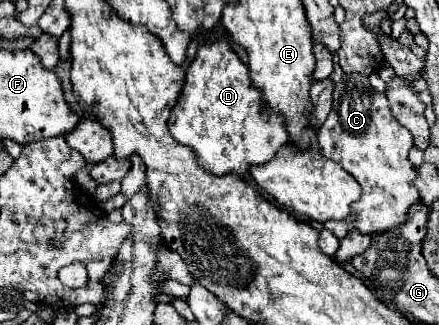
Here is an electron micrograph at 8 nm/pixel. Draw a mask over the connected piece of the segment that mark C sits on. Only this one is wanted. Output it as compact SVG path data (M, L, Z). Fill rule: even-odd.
M345 74L343 82L337 84L333 90L333 108L327 120L321 124L317 138L319 138L319 152L325 158L341 164L361 186L361 200L353 204L349 220L363 234L375 236L385 230L391 230L395 224L407 220L411 206L421 204L421 196L413 184L417 178L417 168L409 160L409 150L413 148L413 136L407 128L403 128L397 122L397 118L393 118L391 108L387 104L387 96L375 92L369 84L369 78L361 74Z

